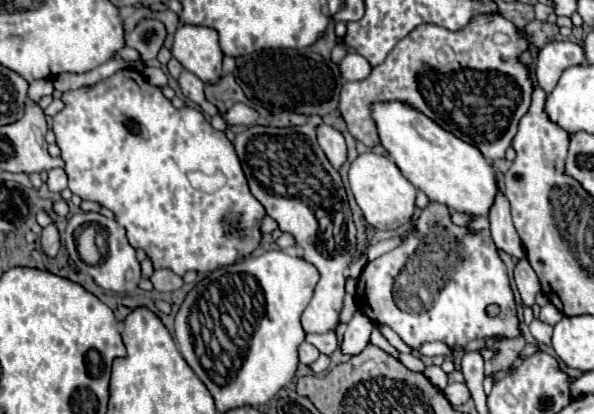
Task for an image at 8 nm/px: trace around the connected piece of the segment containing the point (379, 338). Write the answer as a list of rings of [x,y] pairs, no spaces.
[[[374,327],[374,329],[372,329],[370,343],[372,343],[372,345],[376,345],[376,347],[380,347],[380,349],[384,349],[386,353],[392,353],[394,357],[398,357],[398,355],[400,355],[400,353],[398,353],[398,351],[396,351],[396,349],[394,349],[390,343],[388,343],[388,339],[386,339],[386,337],[380,333],[380,329],[378,329],[378,327]]]

